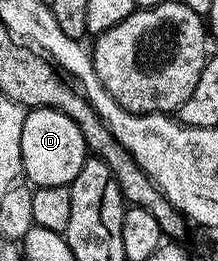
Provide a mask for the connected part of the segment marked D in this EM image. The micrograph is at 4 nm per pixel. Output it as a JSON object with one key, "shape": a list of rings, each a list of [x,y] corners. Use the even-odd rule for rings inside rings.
{"shape":[[[36,106],[27,110],[21,133],[21,160],[26,181],[32,187],[70,186],[87,163],[89,151],[81,128],[65,112]]]}

